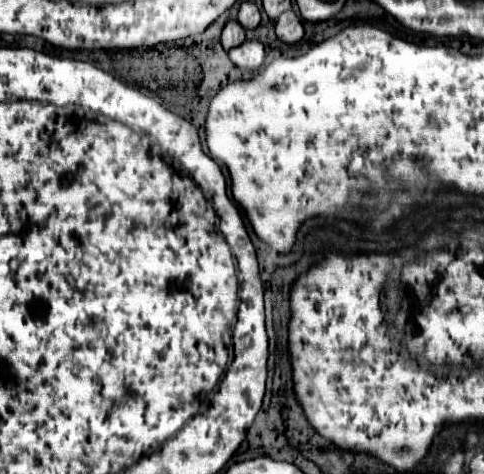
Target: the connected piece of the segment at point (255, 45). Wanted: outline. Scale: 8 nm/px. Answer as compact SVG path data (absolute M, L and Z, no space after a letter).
M246 39L242 45L228 51L234 65L244 69L258 69L264 61L264 45L258 39Z

